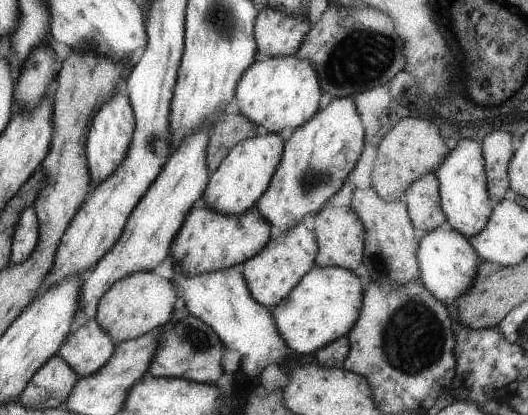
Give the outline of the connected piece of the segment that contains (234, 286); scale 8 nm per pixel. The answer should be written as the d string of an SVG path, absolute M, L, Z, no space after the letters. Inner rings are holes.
M242 264L195 276L173 270L172 280L180 285L188 313L207 322L226 349L240 353L239 366L244 375L258 377L268 365L284 363L288 357L286 342L276 327L272 309L252 297L243 276Z

